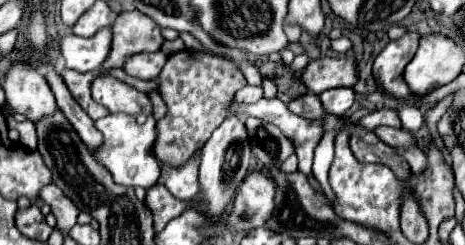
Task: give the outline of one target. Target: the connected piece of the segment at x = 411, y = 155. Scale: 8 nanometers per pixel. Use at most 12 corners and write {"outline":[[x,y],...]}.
{"outline":[[417,146],[394,148],[420,175],[427,158]]}

